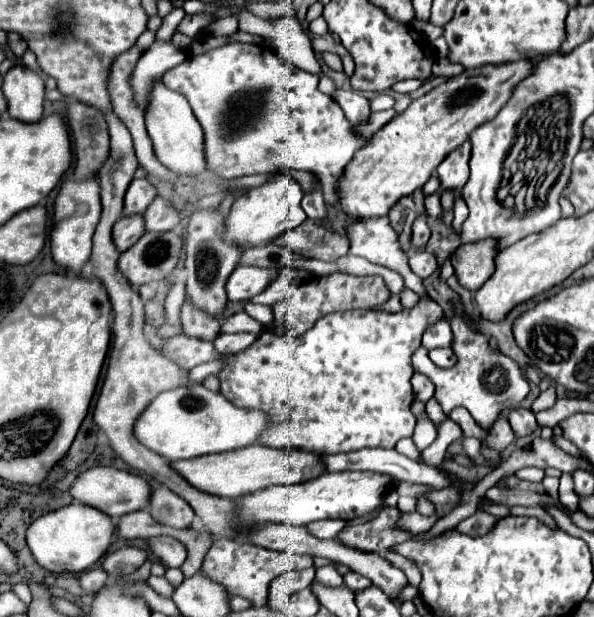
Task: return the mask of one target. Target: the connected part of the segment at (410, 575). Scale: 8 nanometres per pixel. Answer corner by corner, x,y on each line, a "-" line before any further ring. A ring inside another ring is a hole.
386,506
386,508
380,508
374,520
360,526
346,526
338,534
338,540
348,548
356,548
362,552
376,552
384,560
394,562
394,566
398,566
406,574
408,582
414,588
418,588
420,584
418,568
414,568
406,558
390,552
394,544
400,544
412,538
410,532
398,528
398,520
400,520
400,510
394,506

